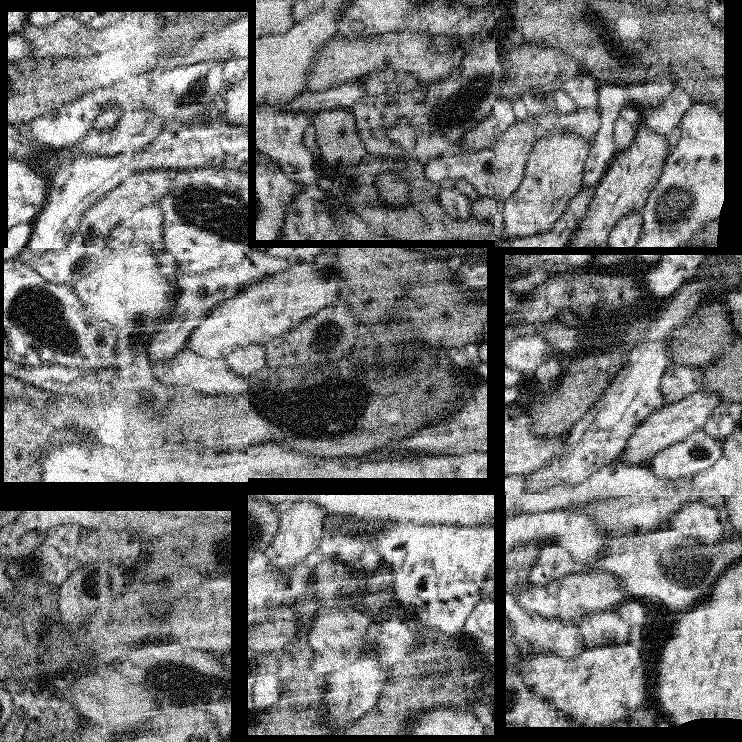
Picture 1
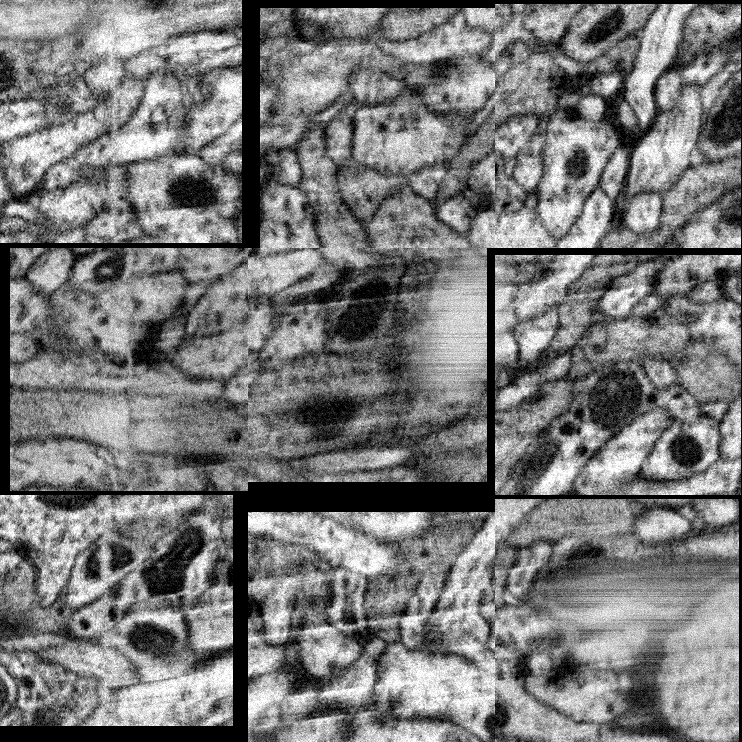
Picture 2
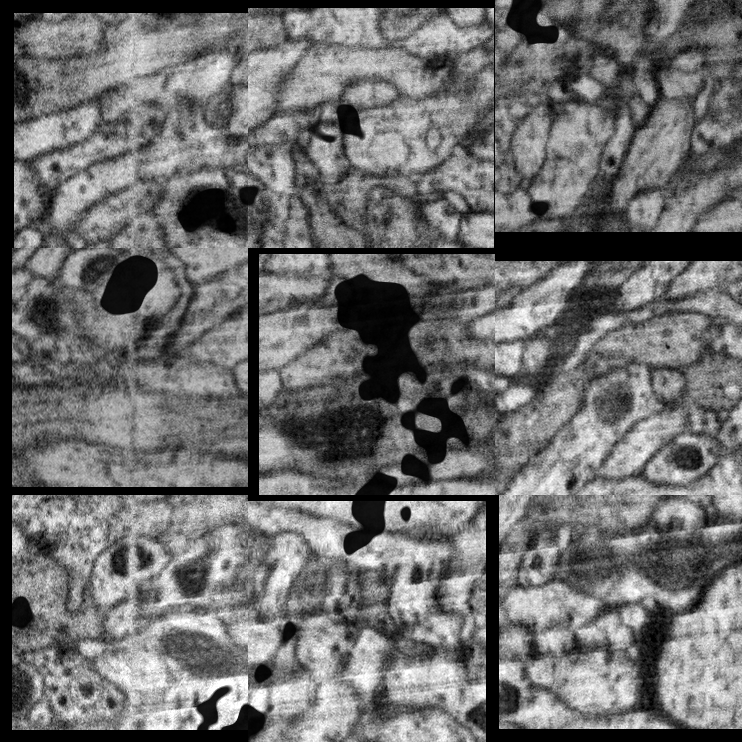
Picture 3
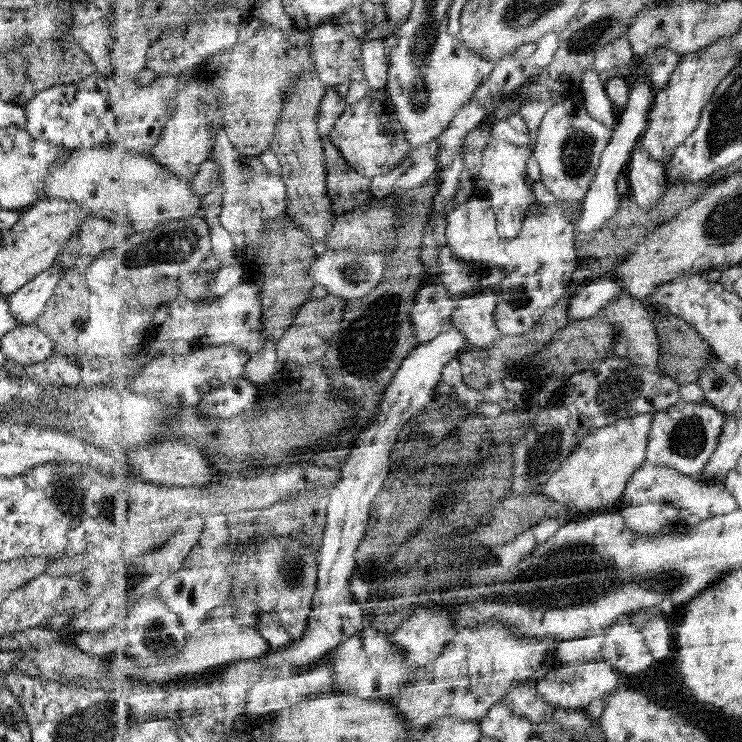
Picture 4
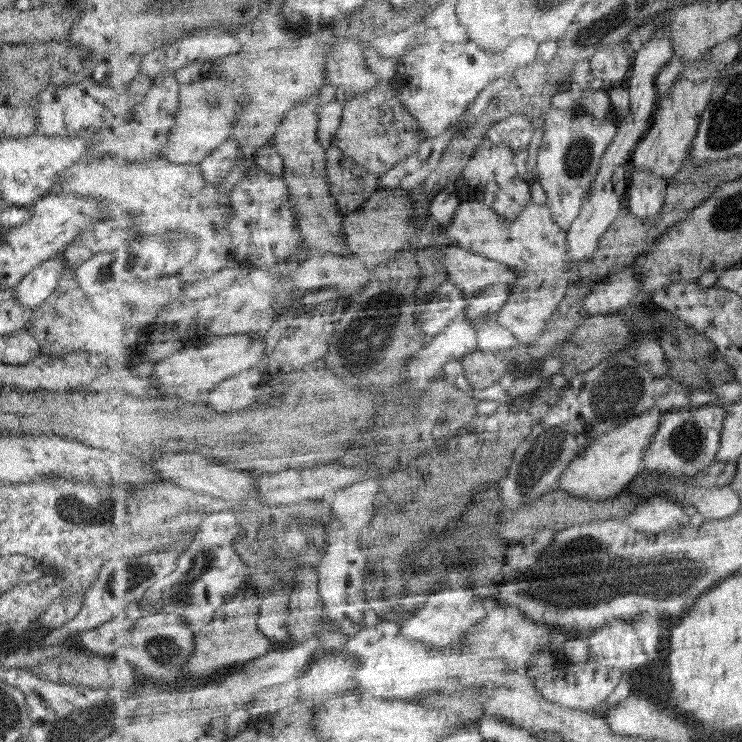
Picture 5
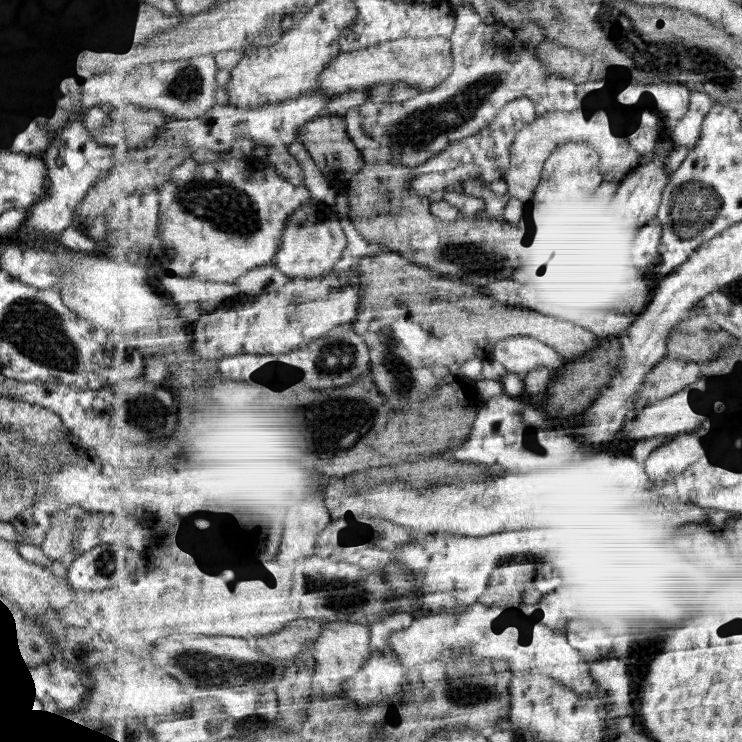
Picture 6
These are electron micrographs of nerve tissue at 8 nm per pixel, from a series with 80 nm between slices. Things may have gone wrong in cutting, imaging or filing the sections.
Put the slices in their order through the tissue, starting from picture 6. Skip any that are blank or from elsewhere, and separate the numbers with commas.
6, 1, 3, 2, 5, 4

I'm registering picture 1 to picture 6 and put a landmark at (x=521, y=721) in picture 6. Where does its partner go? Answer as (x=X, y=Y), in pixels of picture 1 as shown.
(x=531, y=706)

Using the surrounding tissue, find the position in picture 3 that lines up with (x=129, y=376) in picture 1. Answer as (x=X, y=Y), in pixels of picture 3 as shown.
(x=137, y=381)

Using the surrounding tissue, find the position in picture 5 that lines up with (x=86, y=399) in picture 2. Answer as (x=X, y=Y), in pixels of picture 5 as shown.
(x=77, y=403)

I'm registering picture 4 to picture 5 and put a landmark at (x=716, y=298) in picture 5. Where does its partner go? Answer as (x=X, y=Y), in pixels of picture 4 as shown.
(x=716, y=298)

